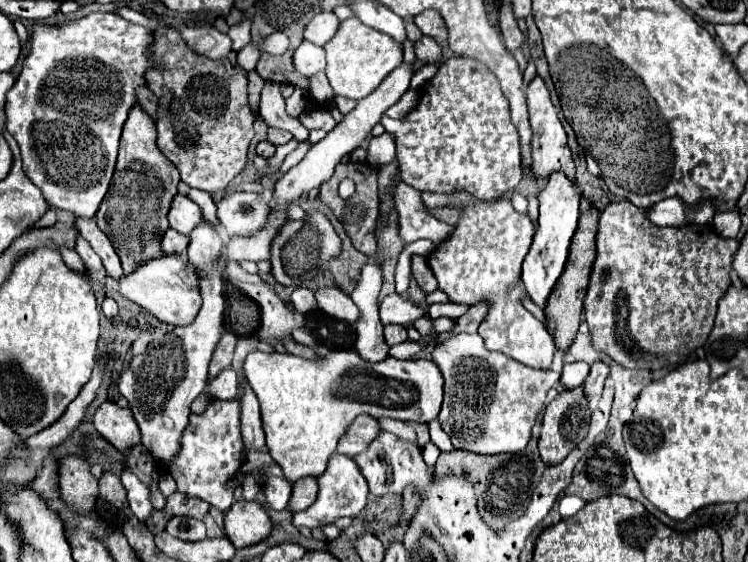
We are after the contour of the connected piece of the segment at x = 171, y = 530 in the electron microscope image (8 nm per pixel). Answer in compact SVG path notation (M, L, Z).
M173 517L167 523L167 533L183 541L203 541L205 523L199 519L191 519L191 517Z

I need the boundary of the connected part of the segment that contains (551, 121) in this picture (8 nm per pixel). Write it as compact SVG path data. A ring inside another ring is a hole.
M535 77L527 87L527 107L529 107L529 123L533 129L531 167L537 177L537 183L543 185L547 181L547 177L555 171L563 171L571 181L575 181L575 165L571 159L571 151L567 147L567 135L565 135L565 129L557 117L557 111L549 99L549 91L541 77Z

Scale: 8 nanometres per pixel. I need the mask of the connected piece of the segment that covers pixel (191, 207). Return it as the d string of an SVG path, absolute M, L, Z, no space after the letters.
M175 195L167 217L169 217L171 229L183 235L189 235L201 221L201 209L187 195Z

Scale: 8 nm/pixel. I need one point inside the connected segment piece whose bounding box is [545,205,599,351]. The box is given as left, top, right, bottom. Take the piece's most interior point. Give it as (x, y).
(564, 307)

